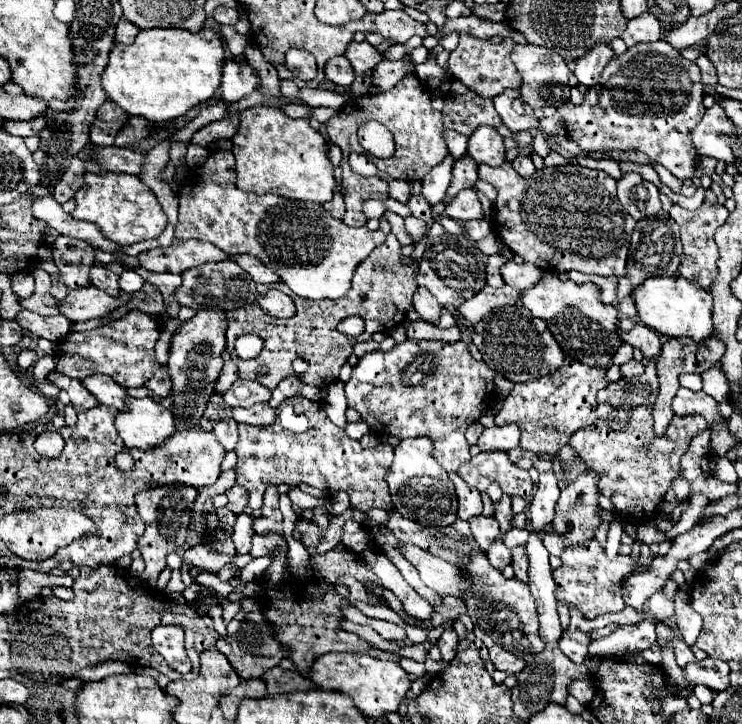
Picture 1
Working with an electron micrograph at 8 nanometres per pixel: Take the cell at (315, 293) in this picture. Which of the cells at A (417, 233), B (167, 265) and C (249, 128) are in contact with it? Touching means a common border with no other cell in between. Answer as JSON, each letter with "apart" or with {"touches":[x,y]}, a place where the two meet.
{"A":"apart","B":{"touches":[207,242]},"C":{"touches":[268,193]}}

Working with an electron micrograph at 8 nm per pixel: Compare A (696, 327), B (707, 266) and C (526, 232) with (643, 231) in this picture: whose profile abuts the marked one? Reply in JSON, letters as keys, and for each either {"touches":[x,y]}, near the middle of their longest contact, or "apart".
{"A":{"touches":[654,276]},"B":{"touches":[680,241]},"C":{"touches":[628,248]}}

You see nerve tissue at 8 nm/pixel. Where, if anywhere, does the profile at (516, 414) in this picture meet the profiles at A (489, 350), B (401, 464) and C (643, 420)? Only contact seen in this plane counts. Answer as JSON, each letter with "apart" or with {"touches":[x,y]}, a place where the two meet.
{"A":{"touches":[543,375]},"B":"apart","C":{"touches":[595,414]}}

